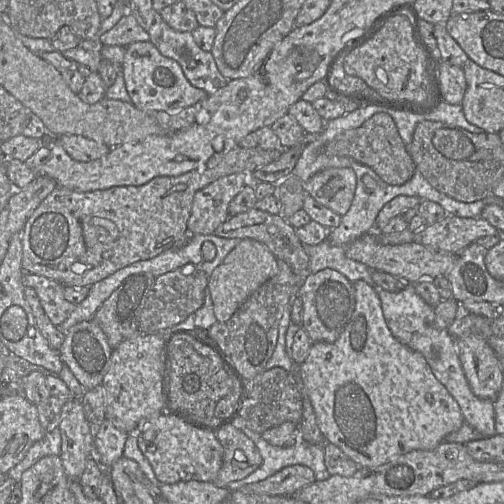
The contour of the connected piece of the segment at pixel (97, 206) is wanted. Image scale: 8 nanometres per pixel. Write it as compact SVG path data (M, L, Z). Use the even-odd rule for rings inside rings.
M237 146L224 154L220 162L213 168L196 169L180 176L159 176L141 186L119 186L89 192L77 192L57 187L34 210L21 232L24 274L44 276L63 286L90 287L126 266L154 258L162 252L176 247L177 242L185 238L194 194L198 190L224 176L235 173L250 174L255 169L276 160L282 152L282 148L263 150ZM101 218L110 220L116 225L119 232L116 241L111 239L105 225L95 221L95 219Z

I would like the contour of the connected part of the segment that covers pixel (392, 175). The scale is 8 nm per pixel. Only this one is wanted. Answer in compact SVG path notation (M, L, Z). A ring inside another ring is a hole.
M376 113L360 127L336 135L323 146L328 156L350 157L373 169L387 184L402 185L412 178L416 166L406 150L393 118L387 113Z

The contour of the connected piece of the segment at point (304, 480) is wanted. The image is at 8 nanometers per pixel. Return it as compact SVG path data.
M292 465L265 480L246 485L241 490L255 494L289 497L315 481L315 474L309 467Z

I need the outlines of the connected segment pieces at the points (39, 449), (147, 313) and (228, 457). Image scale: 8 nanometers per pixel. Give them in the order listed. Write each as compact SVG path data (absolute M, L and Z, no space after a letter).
M59 428L46 432L44 437L33 444L23 460L8 472L8 477L15 483L20 482L22 474L39 459L45 456L59 455L61 451L61 435Z
M188 263L177 270L170 271L168 273L165 273L165 274L155 278L155 280L148 292L148 295L145 299L145 302L143 303L143 307L140 311L140 315L139 315L139 331L140 331L140 333L142 333L142 334L164 333L165 334L166 331L174 331L174 330L167 330L167 329L185 321L191 314L195 314L195 312L203 306L204 301L205 301L205 289L207 287L208 282L209 282L209 277L206 276L206 274L201 269L198 269L196 265L191 264L191 263Z
M232 423L223 424L215 432L223 447L223 462L213 483L220 488L226 488L231 482L242 480L257 470L263 458L254 442Z

